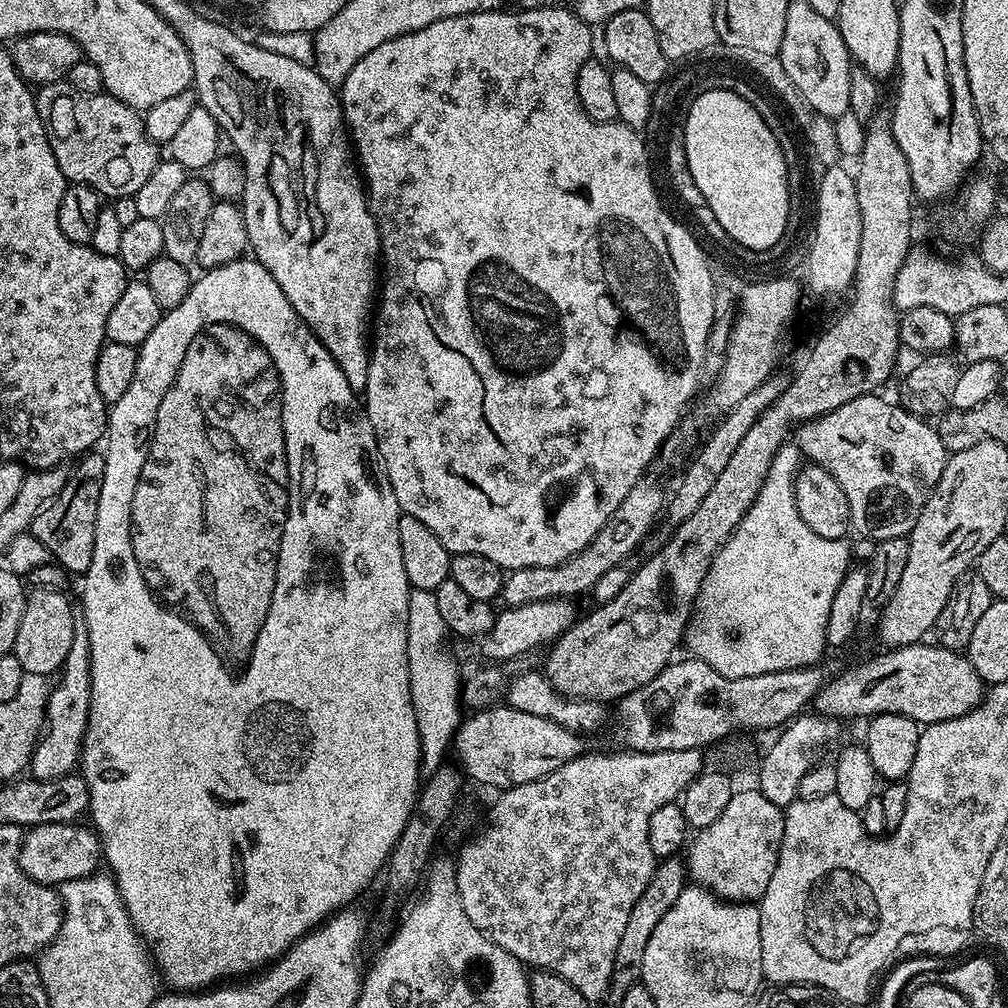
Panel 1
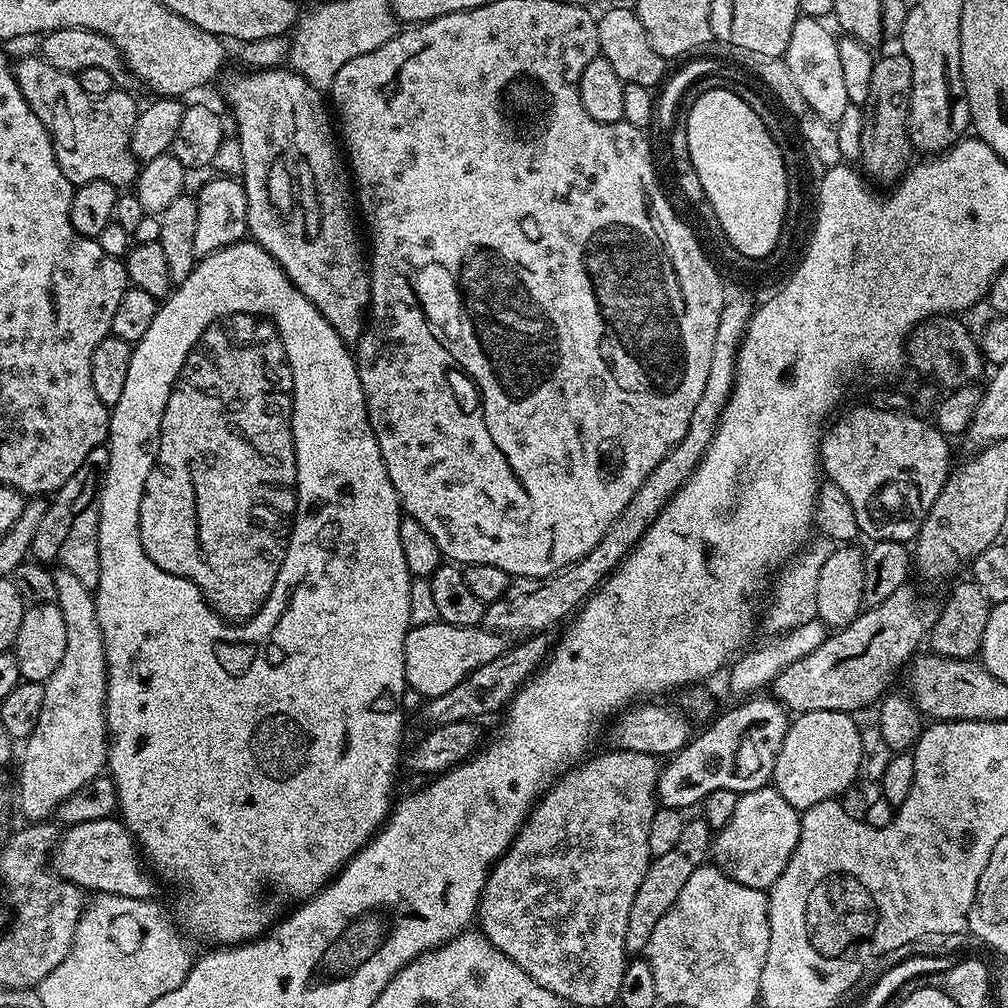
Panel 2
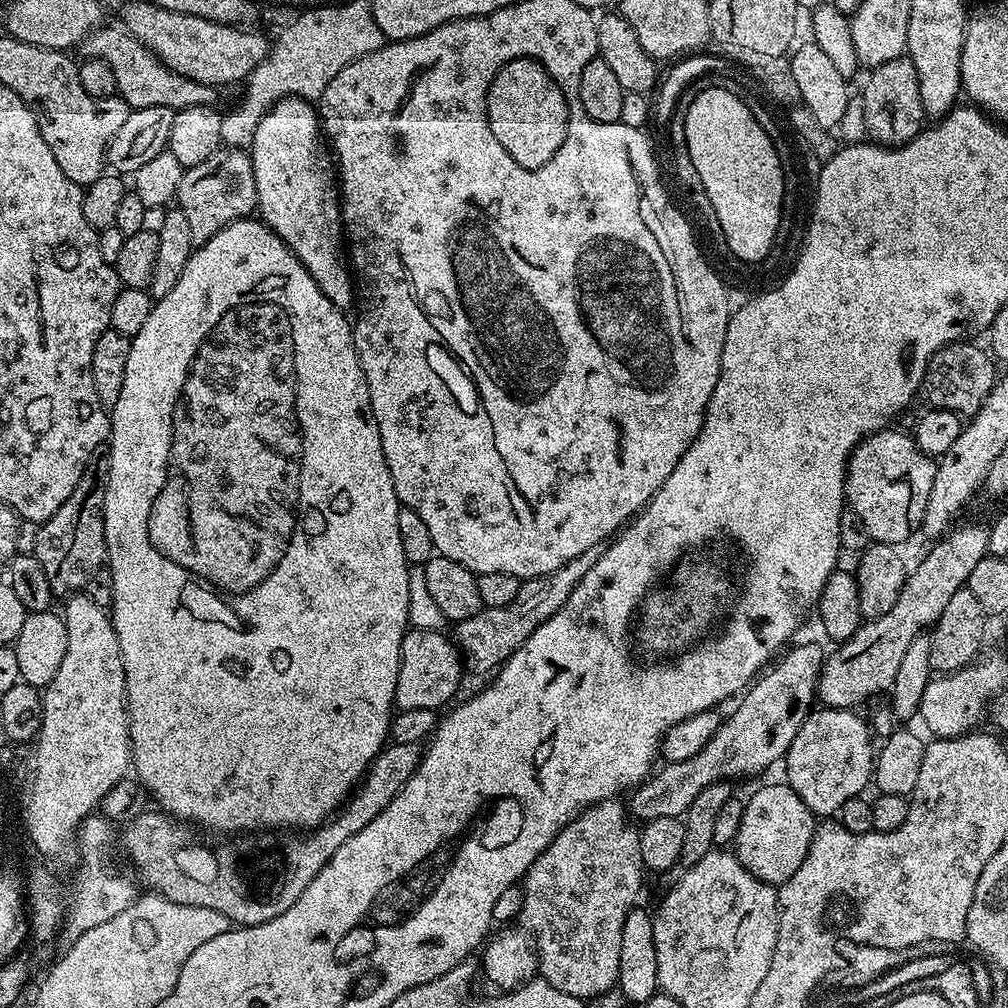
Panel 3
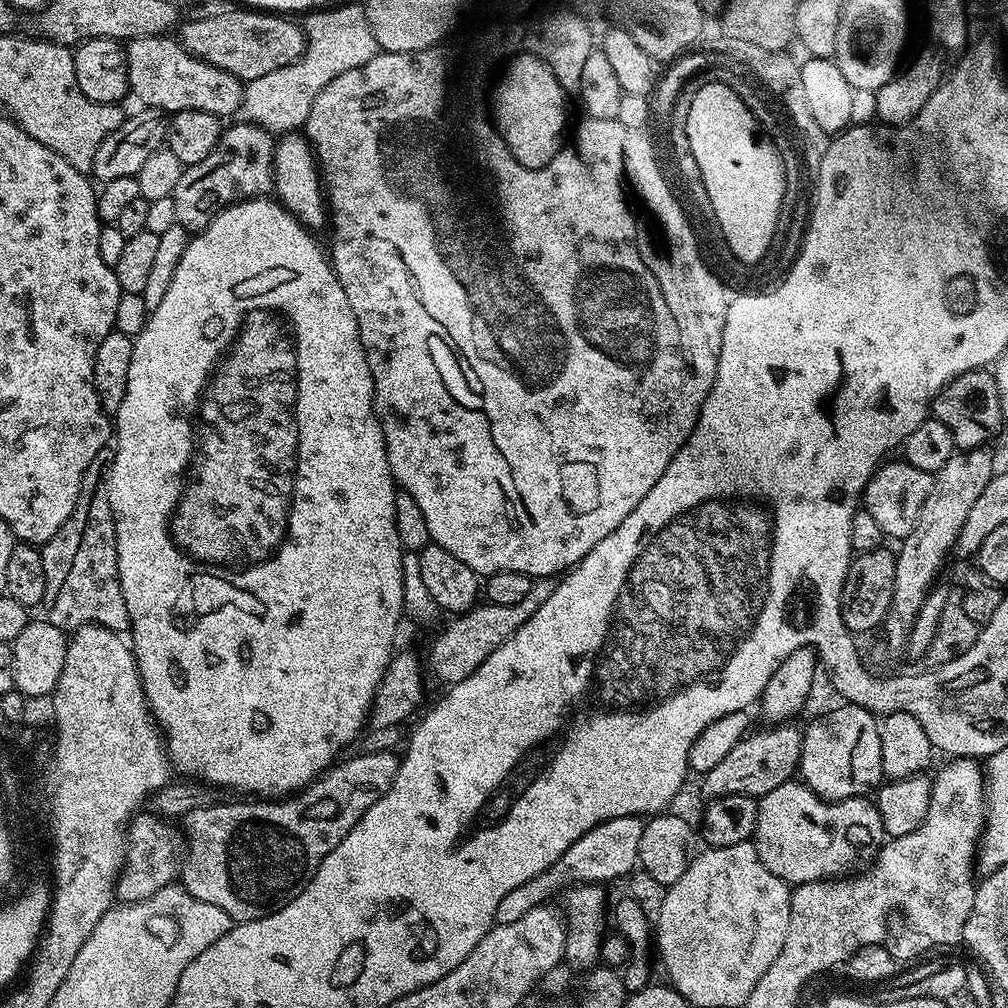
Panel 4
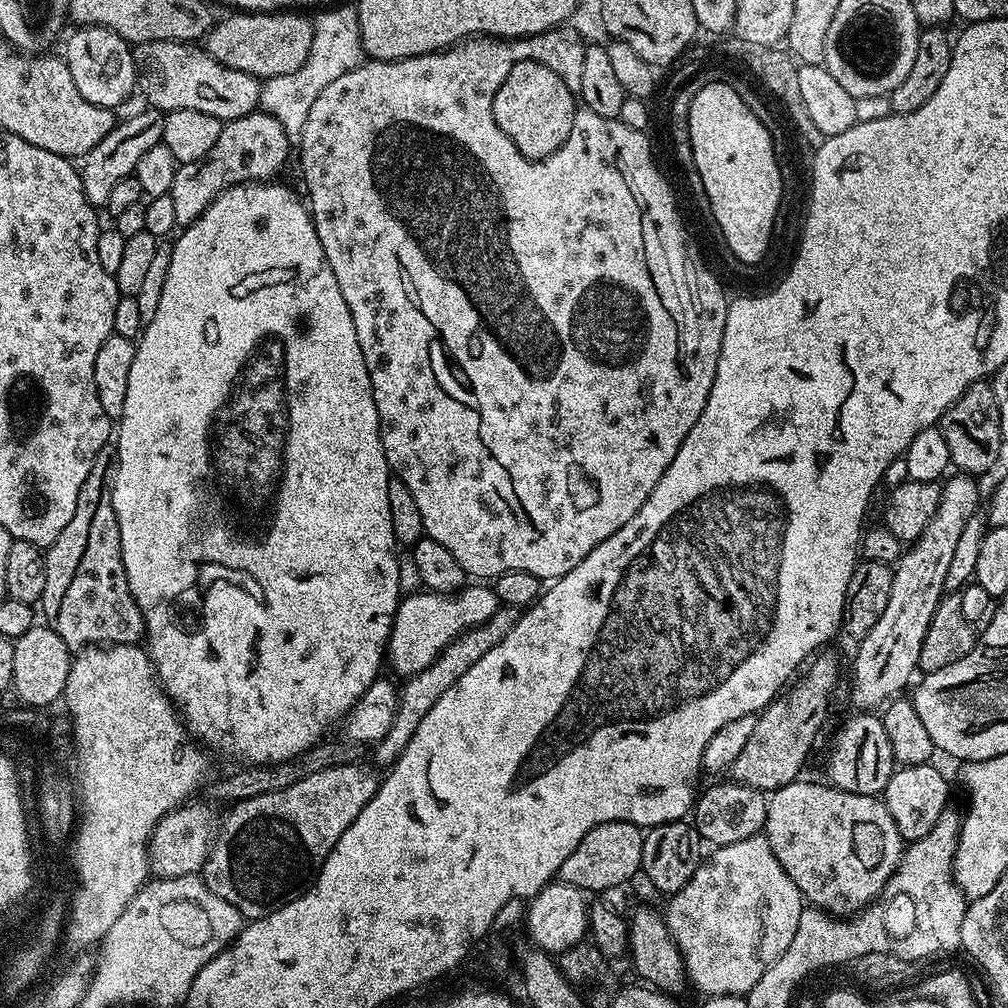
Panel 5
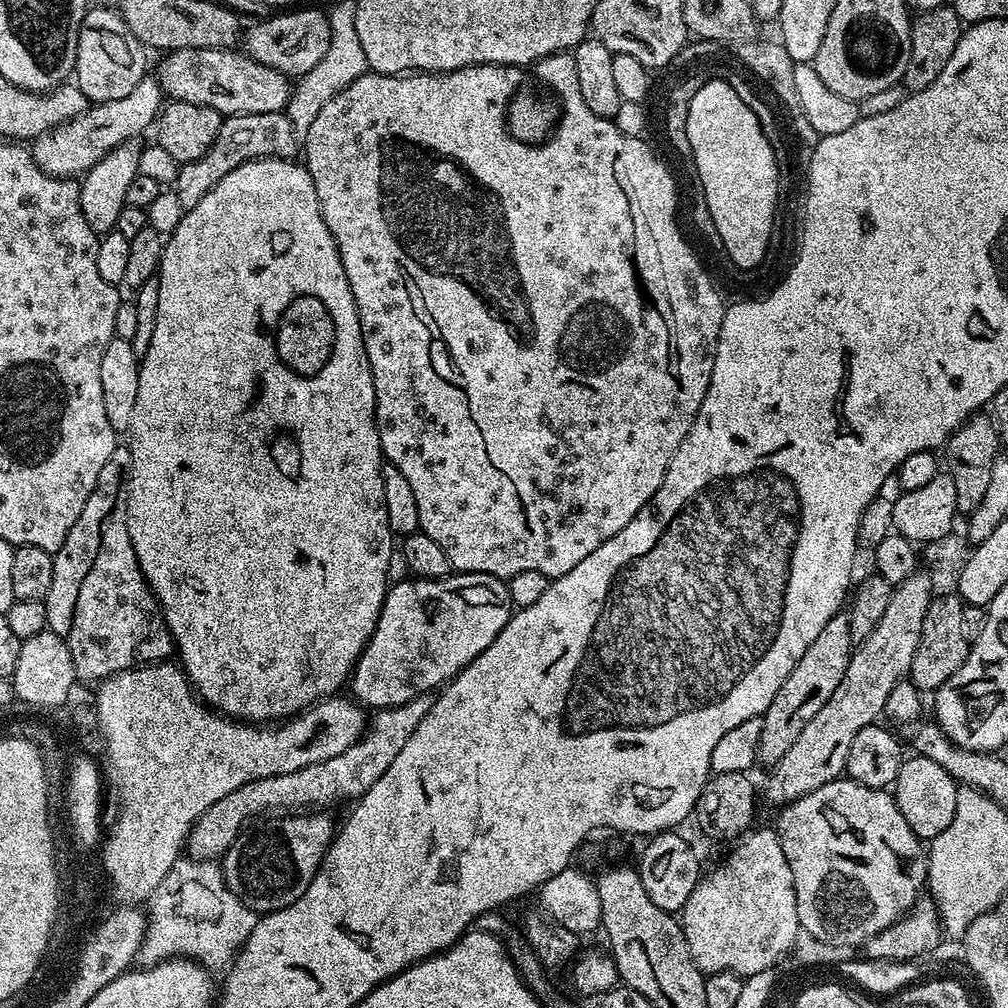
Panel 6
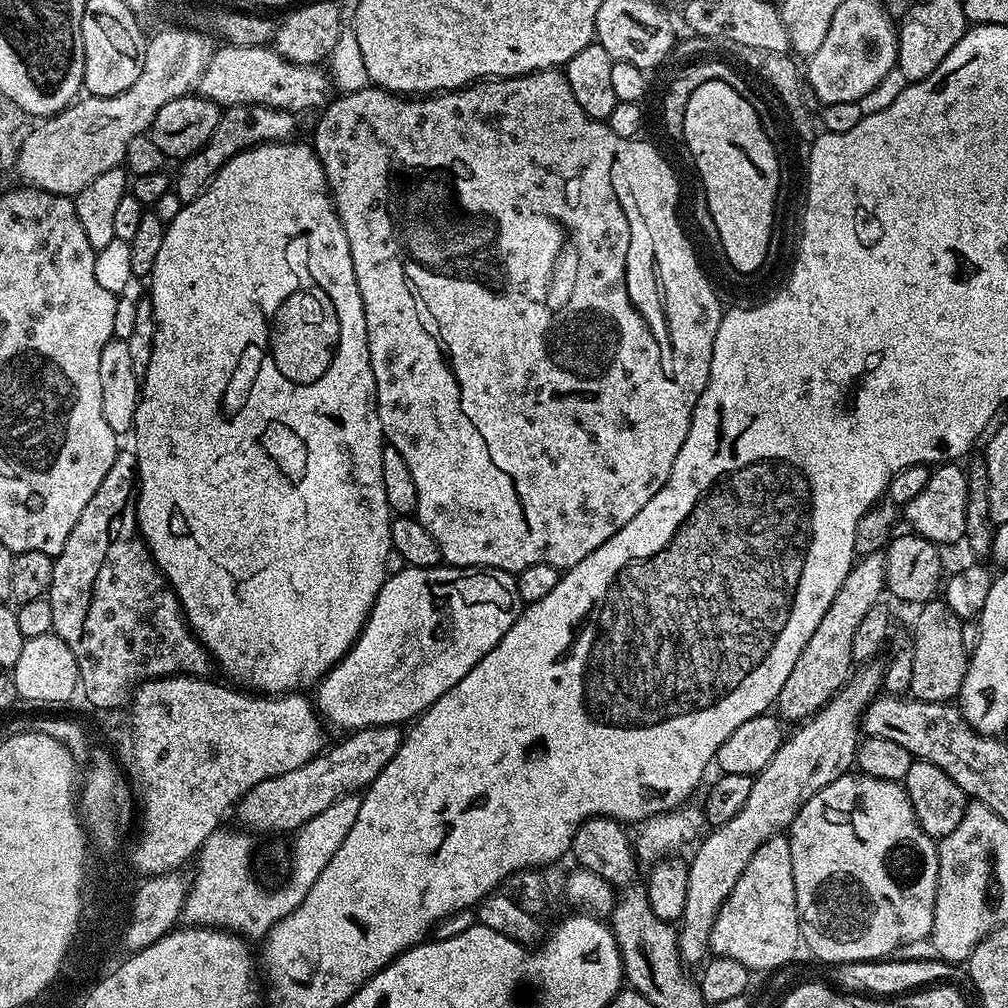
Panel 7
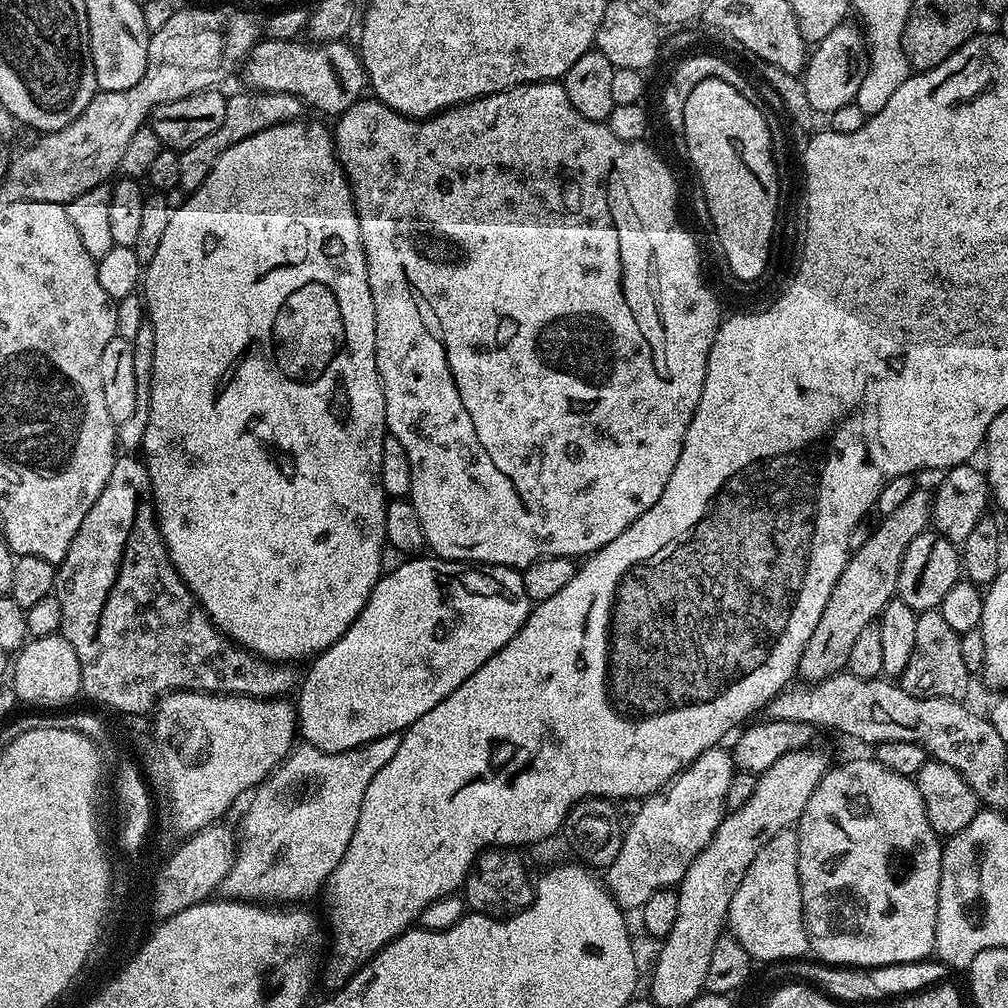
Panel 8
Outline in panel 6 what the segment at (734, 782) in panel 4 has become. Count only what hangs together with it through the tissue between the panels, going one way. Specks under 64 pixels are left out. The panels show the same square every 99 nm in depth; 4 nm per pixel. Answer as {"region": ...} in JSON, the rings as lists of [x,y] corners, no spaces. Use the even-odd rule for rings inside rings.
{"region":[[[842,610],[837,616],[830,618],[826,626],[822,626],[822,634],[818,634],[814,642],[810,642],[806,654],[798,658],[794,670],[790,670],[786,682],[782,682],[778,694],[774,694],[774,702],[770,702],[770,706],[764,711],[758,757],[761,765],[764,763],[768,764],[767,766],[775,766],[786,754],[786,750],[794,746],[798,734],[806,730],[806,725],[813,720],[814,714],[818,714],[818,710],[822,710],[822,706],[830,702],[830,694],[838,690],[838,682],[842,682],[842,674],[846,674],[846,666],[850,666],[853,651],[848,614],[847,611]]]}

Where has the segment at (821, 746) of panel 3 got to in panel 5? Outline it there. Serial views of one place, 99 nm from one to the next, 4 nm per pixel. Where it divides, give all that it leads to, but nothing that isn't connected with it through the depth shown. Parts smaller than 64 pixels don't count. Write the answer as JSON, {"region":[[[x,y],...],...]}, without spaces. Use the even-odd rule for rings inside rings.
{"region":[[[852,714],[848,721],[836,732],[832,749],[828,752],[827,783],[833,788],[879,797],[886,782],[890,782],[894,771],[894,761],[890,750],[890,738],[886,738],[883,719],[876,714]]]}

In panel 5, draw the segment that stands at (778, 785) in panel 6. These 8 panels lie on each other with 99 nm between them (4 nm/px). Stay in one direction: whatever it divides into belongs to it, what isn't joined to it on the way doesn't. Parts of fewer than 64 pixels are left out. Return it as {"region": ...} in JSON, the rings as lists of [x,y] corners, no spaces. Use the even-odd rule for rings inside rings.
{"region":[[[952,475],[943,481],[934,518],[930,518],[920,537],[907,545],[906,551],[894,565],[890,602],[886,602],[882,618],[878,618],[878,622],[874,622],[874,630],[859,641],[857,648],[860,649],[852,664],[852,704],[856,707],[853,709],[879,709],[885,702],[899,697],[903,693],[900,691],[909,687],[908,679],[917,675],[922,642],[926,638],[930,618],[934,618],[938,602],[946,595],[943,582],[953,560],[954,548],[966,522],[982,504],[980,488],[972,481],[975,479],[971,475]]]}

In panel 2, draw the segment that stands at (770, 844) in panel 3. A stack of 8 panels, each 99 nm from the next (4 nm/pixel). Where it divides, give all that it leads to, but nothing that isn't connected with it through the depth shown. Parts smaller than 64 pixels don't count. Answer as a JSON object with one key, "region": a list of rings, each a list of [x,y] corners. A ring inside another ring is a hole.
{"region":[[[765,786],[737,795],[730,822],[715,833],[712,841],[710,856],[715,867],[734,878],[734,882],[742,882],[742,886],[761,890],[771,888],[782,870],[786,870],[786,862],[790,862],[790,854],[794,854],[798,846],[800,817],[801,813],[774,787]]]}

